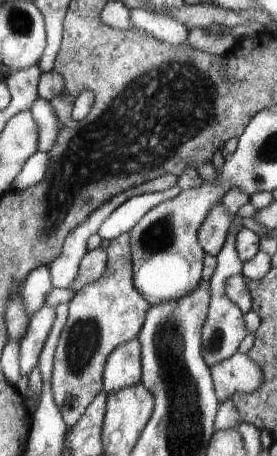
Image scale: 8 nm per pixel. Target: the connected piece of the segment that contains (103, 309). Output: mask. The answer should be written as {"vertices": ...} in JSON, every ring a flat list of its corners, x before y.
{"vertices":[[128,233,110,240,106,248,107,262,104,274,92,284,84,286,74,298,68,302,68,320,64,324,64,330,60,334,56,350,54,350,54,364,51,378,51,389,54,402,58,406,66,426,71,427,80,420,80,416,86,412,88,405,96,398,96,395,103,389,102,374,114,348,132,342,140,334,146,312,151,304,148,304,142,294,134,288,134,271,132,268,132,251,130,250,130,236]]}

